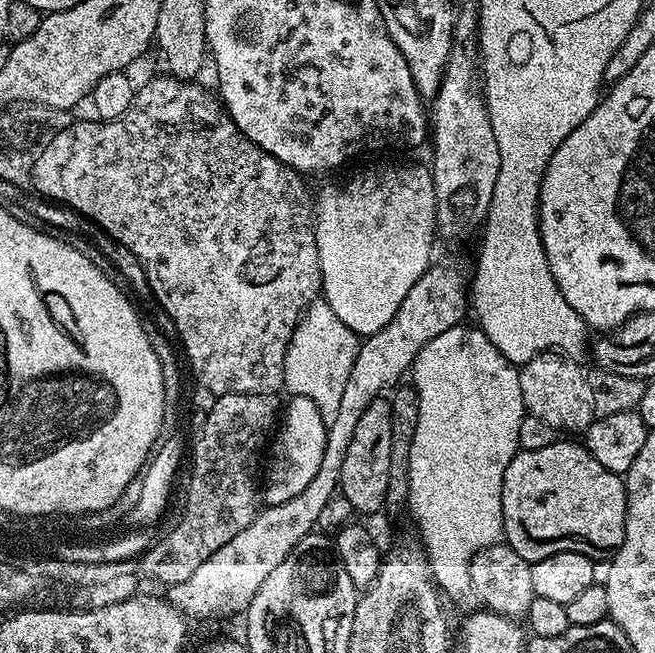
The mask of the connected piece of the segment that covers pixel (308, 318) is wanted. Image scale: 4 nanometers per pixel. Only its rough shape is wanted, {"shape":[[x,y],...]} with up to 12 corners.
{"shape":[[322,298],[286,350],[285,391],[334,424],[360,345]]}

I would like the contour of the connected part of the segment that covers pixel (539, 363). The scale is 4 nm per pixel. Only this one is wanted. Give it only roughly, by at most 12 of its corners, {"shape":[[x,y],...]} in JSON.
{"shape":[[543,352],[519,367],[525,411],[556,432],[595,420],[587,373]]}

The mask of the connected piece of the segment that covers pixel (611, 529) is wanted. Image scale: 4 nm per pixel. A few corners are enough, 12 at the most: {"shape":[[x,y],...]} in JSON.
{"shape":[[583,443],[517,451],[503,539],[529,562],[611,557],[621,473]]}

